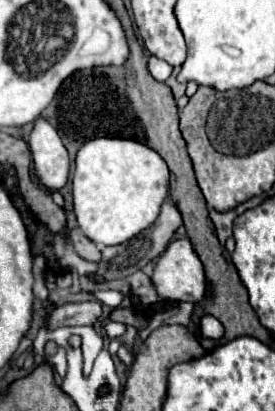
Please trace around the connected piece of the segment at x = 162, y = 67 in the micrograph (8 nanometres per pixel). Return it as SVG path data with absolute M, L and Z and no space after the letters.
M151 55L151 57L149 57L149 71L151 71L151 75L153 75L157 81L167 81L169 75L171 75L171 71L173 71L173 67L171 67L167 61Z

